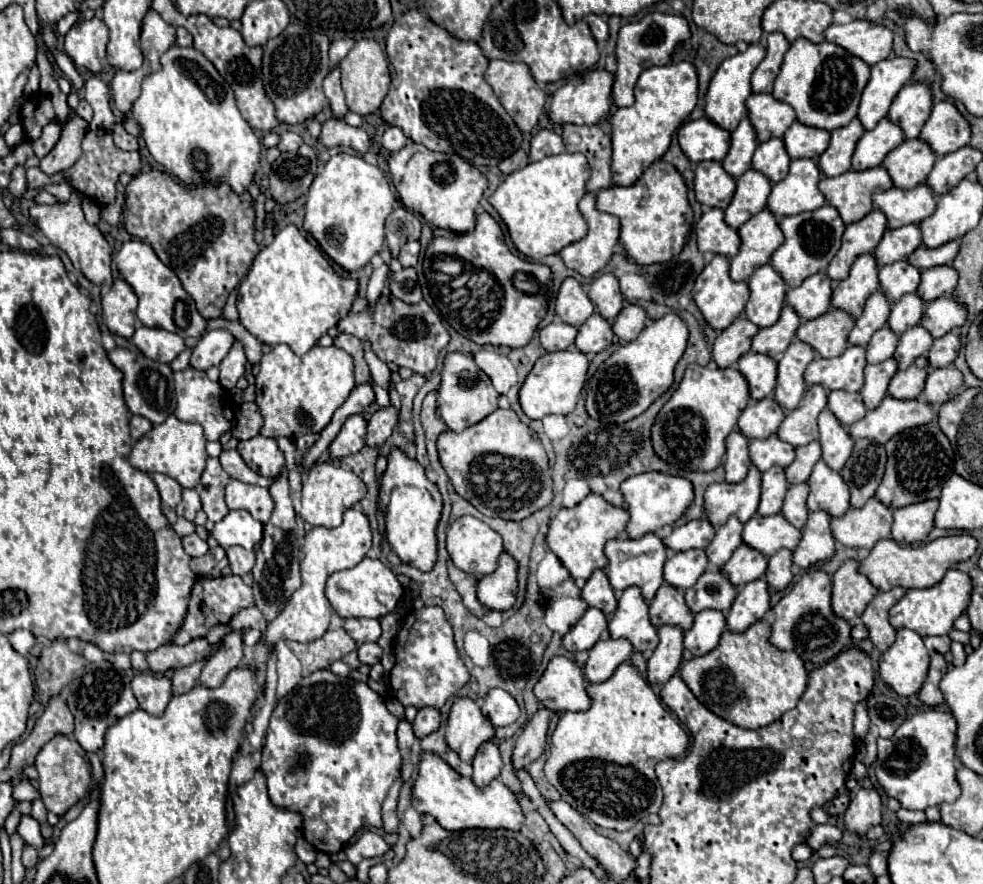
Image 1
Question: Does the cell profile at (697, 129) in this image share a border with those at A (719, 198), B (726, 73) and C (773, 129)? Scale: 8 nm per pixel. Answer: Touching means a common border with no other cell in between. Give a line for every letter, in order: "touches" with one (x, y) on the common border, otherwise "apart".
A: touches (707, 160)
B: touches (717, 125)
C: apart

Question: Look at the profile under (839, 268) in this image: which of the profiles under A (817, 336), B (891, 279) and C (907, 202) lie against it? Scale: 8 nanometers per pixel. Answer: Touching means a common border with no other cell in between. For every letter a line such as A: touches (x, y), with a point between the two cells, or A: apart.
A: apart
B: apart
C: touches (883, 215)

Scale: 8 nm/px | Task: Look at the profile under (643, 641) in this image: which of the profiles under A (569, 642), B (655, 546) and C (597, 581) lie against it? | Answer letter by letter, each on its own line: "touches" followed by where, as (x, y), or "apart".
A: touches (607, 625)
B: touches (640, 592)
C: touches (616, 606)

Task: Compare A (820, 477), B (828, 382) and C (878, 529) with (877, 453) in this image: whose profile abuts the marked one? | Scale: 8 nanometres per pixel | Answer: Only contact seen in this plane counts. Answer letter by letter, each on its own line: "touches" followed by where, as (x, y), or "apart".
A: touches (847, 488)
B: apart
C: touches (863, 504)

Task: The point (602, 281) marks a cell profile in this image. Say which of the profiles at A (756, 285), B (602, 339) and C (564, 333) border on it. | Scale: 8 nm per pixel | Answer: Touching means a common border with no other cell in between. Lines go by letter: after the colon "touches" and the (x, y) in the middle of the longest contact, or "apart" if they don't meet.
A: apart
B: touches (602, 316)
C: apart

